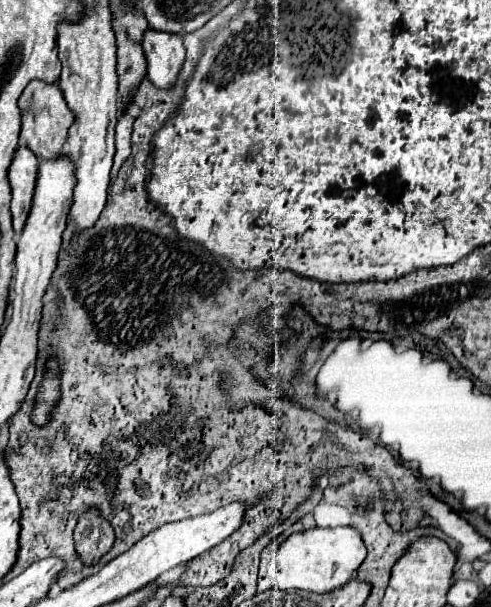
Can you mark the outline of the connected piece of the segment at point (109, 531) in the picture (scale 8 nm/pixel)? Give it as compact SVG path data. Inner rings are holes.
M89 508L79 516L77 528L73 530L73 540L79 560L85 566L93 566L111 550L115 532L109 520L103 520L103 516L99 516L95 508Z

